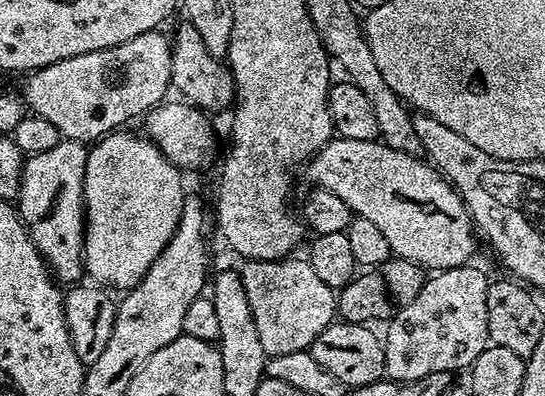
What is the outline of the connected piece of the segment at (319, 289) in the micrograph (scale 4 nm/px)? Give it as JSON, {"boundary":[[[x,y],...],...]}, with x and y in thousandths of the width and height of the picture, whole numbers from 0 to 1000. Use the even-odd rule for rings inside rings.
{"boundary":[[[528,649],[523,654],[455,654],[437,677],[442,710],[450,720],[450,750],[457,760],[457,790],[464,790],[464,821],[472,821],[472,851],[479,851],[484,899],[561,886],[571,864],[606,816],[618,806],[618,745],[609,725],[596,720],[582,699],[574,669],[561,652]]]}

